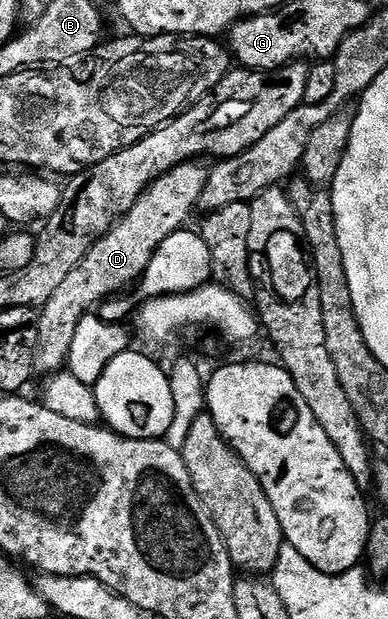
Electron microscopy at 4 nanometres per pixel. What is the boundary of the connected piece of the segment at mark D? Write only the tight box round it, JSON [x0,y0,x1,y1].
[38,161,210,371]

